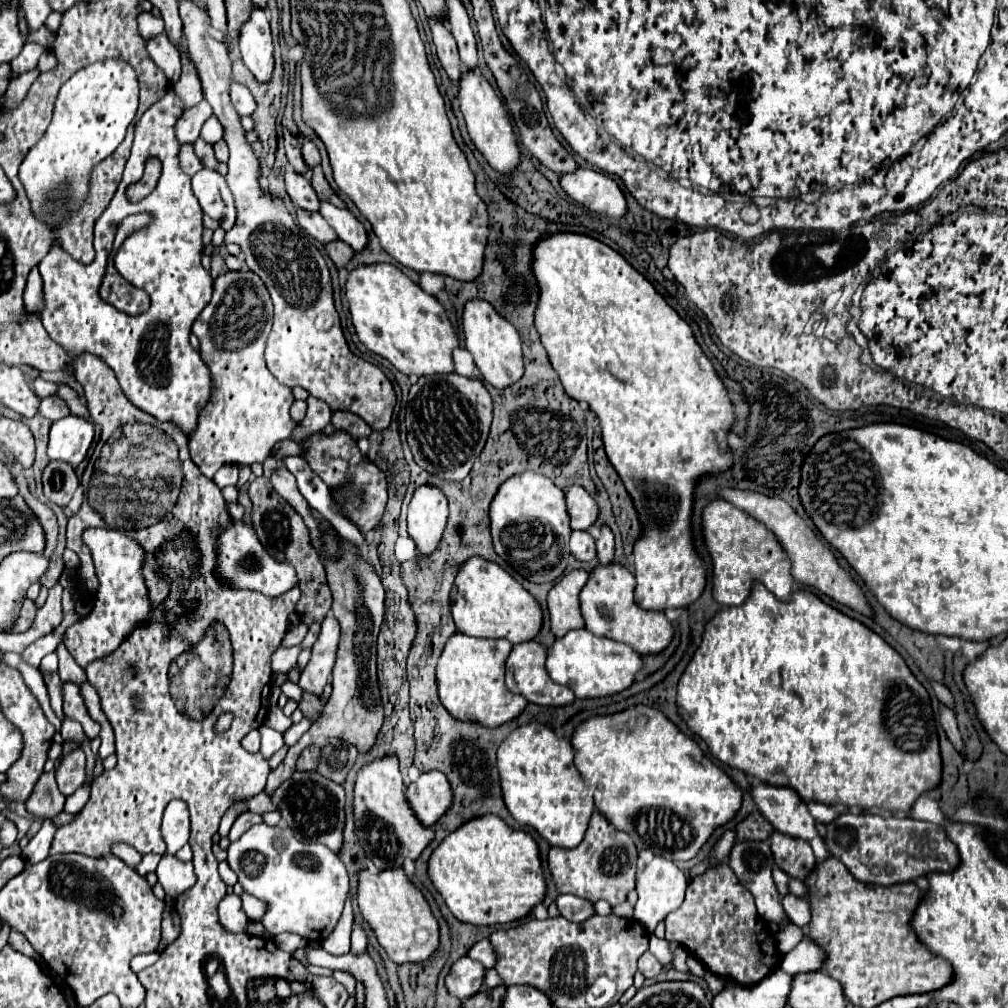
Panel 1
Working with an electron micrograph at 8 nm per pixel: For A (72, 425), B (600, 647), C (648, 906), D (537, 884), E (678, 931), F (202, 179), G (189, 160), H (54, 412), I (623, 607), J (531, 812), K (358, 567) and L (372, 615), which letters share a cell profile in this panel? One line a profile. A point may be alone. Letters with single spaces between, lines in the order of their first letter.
A
B
C
D
E
F
G
H
I
J
K L

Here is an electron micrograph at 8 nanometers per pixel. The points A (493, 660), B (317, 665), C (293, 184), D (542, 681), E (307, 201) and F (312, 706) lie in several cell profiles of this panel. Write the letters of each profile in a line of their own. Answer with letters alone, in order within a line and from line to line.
A
B
C E
D
F

